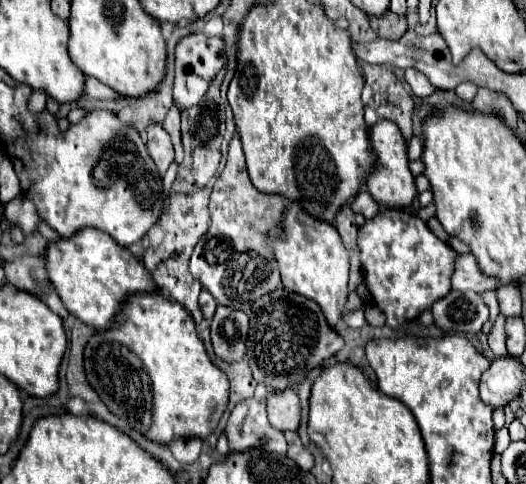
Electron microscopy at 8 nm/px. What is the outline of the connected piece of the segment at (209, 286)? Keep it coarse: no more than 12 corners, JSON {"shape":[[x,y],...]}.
{"shape":[[237,133],[191,275],[249,313],[281,283],[263,233],[281,195],[255,189]]}

